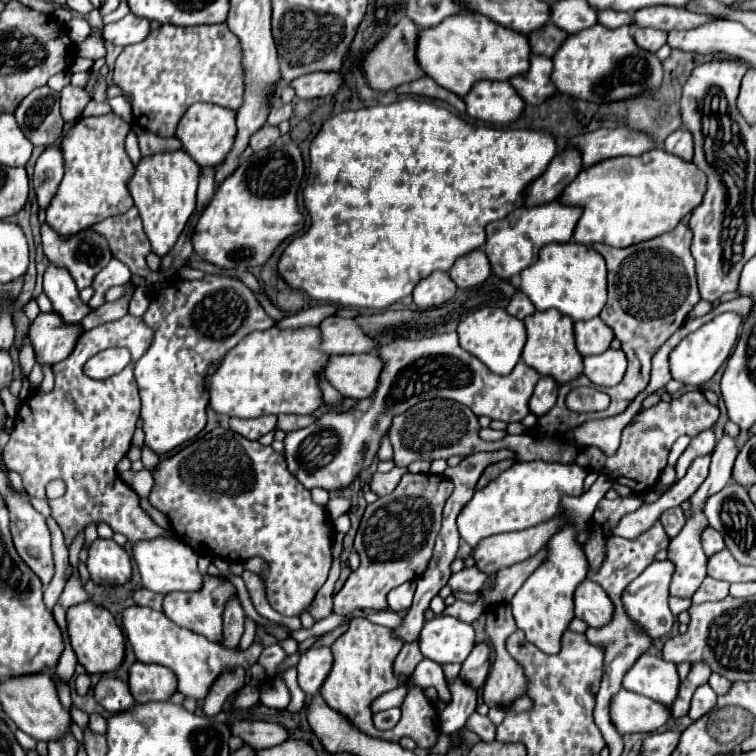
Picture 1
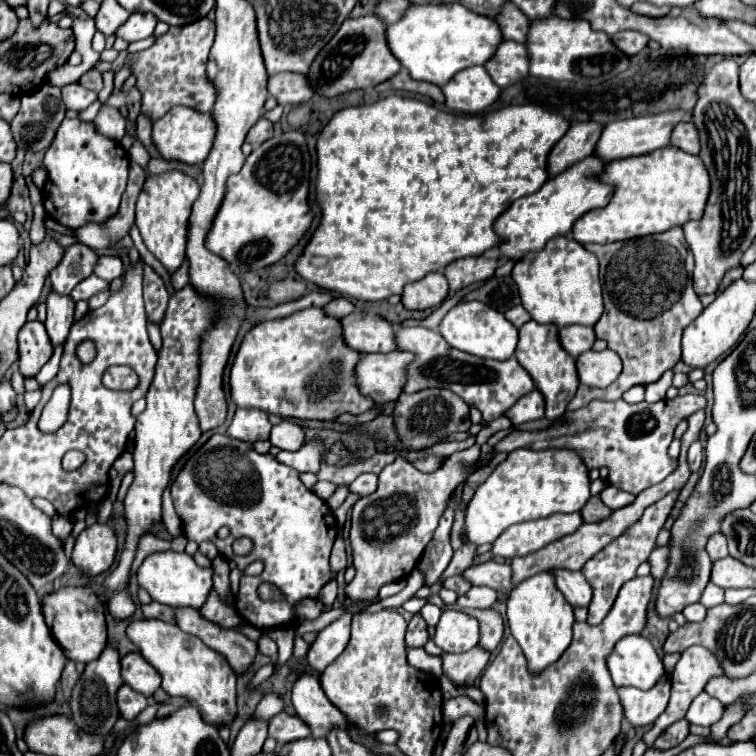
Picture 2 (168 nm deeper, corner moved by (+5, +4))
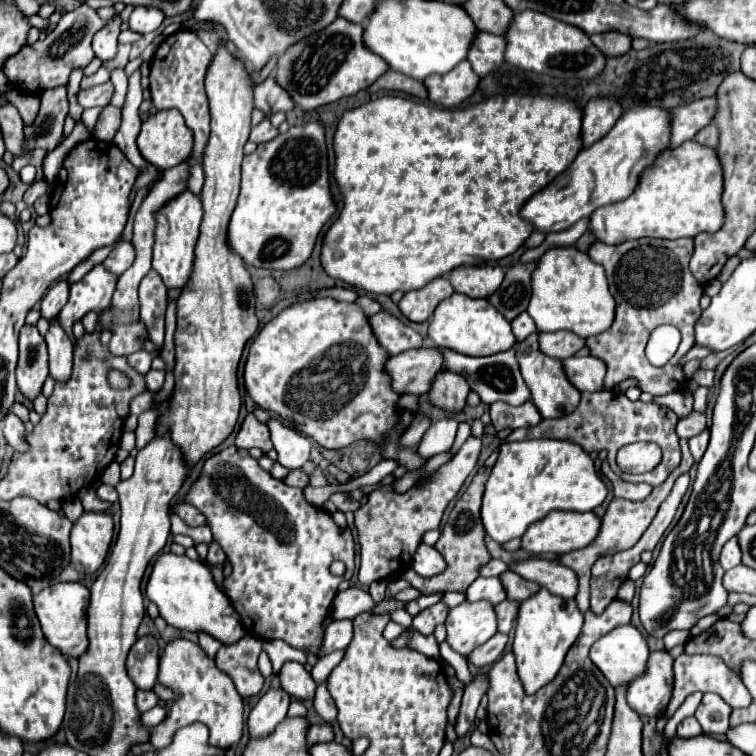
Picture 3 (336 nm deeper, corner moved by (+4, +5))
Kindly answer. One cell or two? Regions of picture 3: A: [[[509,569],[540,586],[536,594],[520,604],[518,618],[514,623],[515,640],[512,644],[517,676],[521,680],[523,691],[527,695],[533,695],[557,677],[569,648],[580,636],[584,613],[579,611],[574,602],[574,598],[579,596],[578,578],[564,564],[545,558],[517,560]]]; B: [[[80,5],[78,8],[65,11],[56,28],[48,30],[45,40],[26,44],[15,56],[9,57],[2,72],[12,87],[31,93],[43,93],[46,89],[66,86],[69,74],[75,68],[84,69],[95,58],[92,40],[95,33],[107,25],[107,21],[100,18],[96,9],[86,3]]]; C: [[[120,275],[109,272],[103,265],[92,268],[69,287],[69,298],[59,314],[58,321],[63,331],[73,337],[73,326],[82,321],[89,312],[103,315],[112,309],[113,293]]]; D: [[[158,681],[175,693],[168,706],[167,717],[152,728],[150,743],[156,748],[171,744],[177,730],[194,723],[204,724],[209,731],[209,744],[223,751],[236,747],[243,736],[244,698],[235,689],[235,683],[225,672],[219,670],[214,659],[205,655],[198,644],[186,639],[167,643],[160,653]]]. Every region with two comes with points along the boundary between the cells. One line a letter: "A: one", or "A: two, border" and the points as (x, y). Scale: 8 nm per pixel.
A: two, border (540, 587), (545, 587), (553, 594), (559, 595), (562, 598), (573, 599)
B: one
C: one
D: one

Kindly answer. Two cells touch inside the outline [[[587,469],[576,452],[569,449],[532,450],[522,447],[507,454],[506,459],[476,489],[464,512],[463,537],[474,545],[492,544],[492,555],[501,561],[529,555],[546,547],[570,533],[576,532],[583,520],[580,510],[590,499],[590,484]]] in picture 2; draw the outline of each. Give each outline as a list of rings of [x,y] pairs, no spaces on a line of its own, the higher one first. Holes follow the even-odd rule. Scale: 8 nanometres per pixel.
[[[522,447],[506,459],[476,489],[464,512],[463,537],[474,545],[492,544],[501,533],[518,523],[550,517],[555,513],[577,513],[590,499],[587,469],[569,449],[532,450]]]
[[[577,512],[555,513],[550,517],[514,524],[492,542],[490,551],[501,561],[529,555],[576,532],[582,523],[582,516]]]

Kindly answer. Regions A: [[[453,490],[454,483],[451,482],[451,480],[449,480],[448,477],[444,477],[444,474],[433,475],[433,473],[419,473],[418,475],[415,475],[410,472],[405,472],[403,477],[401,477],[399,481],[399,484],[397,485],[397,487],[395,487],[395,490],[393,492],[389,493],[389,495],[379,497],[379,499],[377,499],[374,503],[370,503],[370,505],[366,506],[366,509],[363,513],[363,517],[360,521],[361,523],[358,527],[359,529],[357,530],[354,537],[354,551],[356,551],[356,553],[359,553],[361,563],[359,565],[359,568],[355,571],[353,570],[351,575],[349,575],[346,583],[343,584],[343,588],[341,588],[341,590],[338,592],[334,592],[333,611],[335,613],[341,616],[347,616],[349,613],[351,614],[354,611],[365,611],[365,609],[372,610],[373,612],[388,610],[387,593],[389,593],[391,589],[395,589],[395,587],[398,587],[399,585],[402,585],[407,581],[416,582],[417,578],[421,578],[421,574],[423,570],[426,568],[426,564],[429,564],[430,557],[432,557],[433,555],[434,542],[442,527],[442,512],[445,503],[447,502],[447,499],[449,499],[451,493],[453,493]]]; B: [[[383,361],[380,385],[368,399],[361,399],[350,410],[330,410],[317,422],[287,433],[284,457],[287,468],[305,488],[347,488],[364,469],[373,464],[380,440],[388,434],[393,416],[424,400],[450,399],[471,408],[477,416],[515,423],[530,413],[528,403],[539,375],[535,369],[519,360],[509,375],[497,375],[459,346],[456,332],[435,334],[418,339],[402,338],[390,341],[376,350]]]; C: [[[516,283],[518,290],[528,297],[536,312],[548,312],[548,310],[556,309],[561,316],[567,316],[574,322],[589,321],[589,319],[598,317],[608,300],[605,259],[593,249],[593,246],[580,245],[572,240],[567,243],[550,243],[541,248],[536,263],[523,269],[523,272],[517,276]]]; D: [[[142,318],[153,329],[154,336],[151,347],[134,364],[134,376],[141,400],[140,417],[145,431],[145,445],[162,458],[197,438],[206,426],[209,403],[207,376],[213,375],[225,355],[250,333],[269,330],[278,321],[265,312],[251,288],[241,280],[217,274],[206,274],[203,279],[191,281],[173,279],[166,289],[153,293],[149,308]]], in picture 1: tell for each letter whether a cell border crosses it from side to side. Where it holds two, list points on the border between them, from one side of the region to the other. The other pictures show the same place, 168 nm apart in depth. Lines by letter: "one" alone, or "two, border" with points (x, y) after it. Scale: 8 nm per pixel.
A: one
B: one
C: one
D: one

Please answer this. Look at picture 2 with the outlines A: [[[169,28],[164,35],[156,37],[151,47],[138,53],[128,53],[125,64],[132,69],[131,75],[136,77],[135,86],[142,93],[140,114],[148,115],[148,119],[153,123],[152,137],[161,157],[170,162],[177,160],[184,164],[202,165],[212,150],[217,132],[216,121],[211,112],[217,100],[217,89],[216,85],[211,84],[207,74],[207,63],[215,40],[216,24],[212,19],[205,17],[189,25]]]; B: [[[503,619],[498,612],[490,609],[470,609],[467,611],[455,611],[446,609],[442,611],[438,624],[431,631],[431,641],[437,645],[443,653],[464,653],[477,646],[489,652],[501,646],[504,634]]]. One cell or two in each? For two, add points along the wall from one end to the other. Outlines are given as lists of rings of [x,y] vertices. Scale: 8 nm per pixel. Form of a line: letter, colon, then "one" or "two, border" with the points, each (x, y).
A: two, border (210, 112), (198, 111), (184, 104), (176, 105), (170, 108), (153, 124)
B: two, border (465, 611), (477, 620), (478, 645)

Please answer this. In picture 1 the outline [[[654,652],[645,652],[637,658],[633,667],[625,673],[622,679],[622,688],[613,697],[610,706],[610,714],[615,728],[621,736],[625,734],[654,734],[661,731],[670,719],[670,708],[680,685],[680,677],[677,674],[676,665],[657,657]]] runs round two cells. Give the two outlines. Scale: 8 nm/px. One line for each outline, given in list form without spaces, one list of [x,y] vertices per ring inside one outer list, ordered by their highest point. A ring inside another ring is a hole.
[[[645,652],[637,658],[633,667],[625,673],[622,688],[665,704],[671,708],[680,685],[676,665],[657,657],[654,652]]]
[[[621,688],[613,697],[610,714],[615,728],[621,736],[625,734],[654,734],[661,731],[670,719],[670,708]]]

